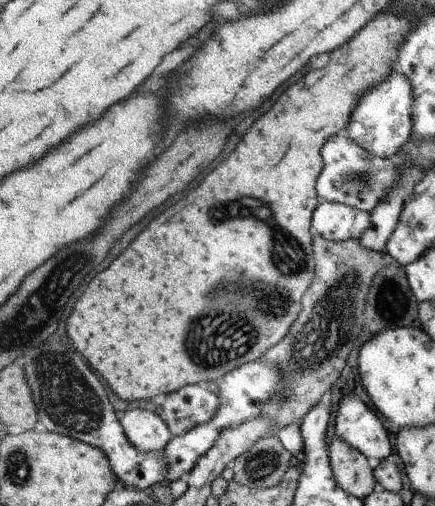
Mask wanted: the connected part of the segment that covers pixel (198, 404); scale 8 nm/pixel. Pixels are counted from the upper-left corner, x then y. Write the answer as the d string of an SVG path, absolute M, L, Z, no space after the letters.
M189 384L166 395L161 417L166 420L172 436L183 435L213 419L220 404L219 396L204 384Z

